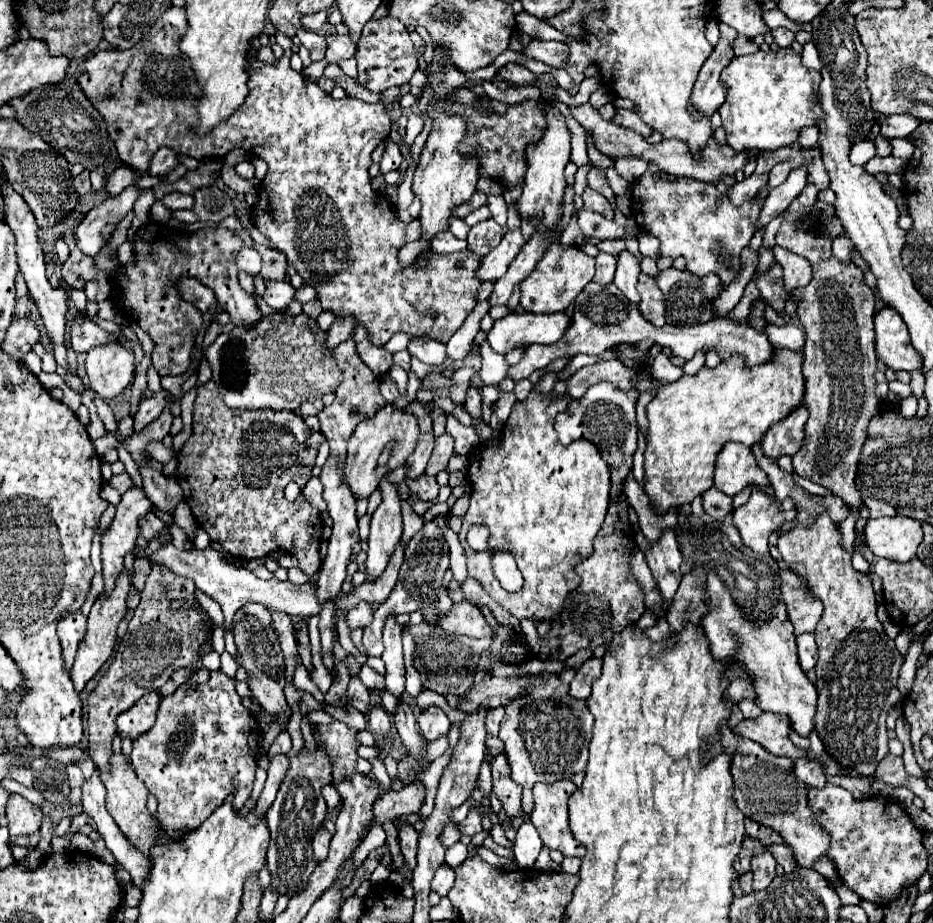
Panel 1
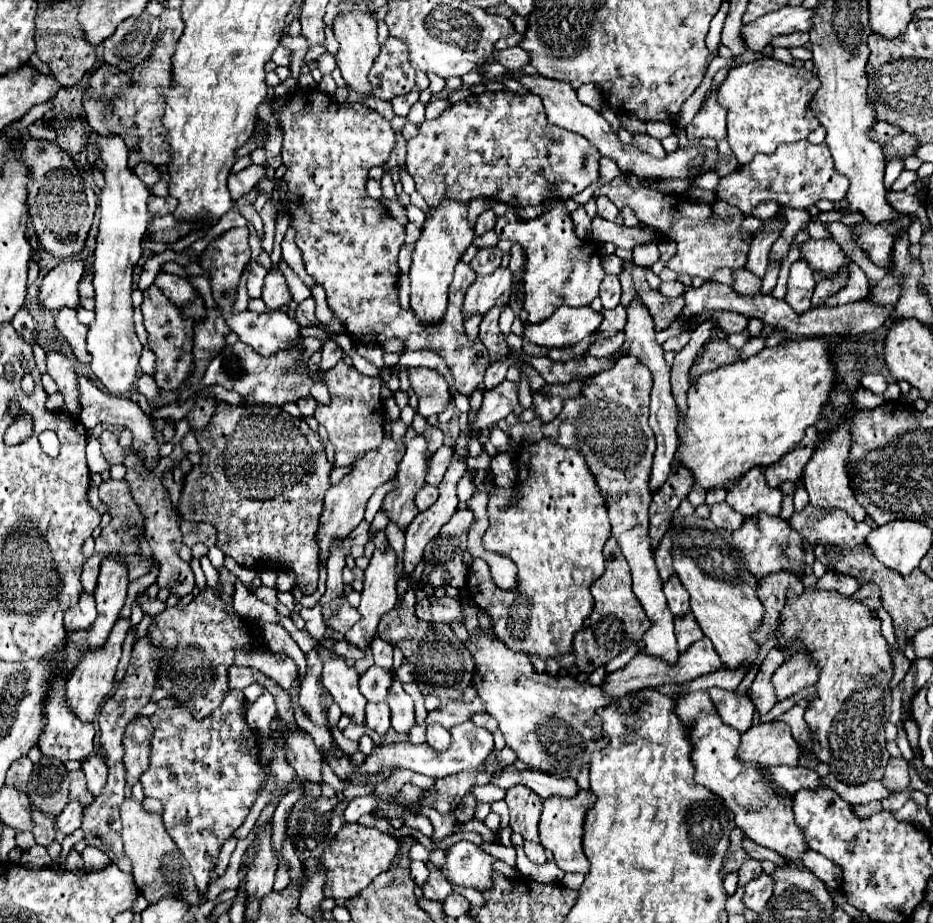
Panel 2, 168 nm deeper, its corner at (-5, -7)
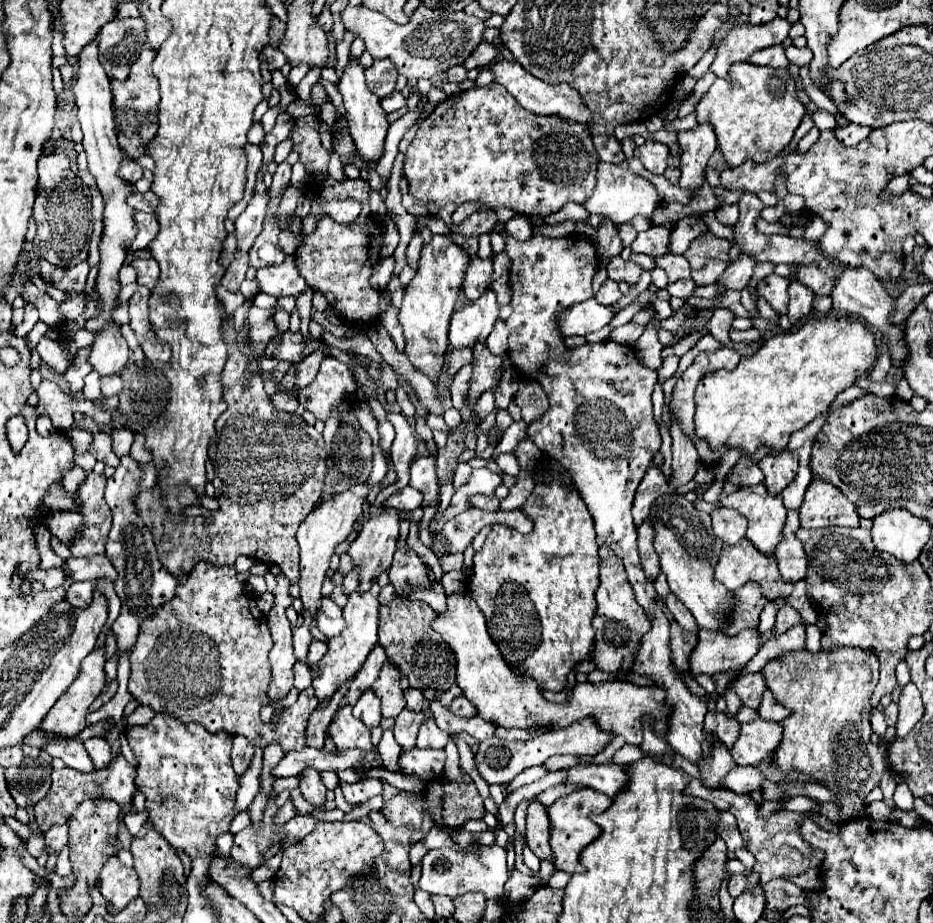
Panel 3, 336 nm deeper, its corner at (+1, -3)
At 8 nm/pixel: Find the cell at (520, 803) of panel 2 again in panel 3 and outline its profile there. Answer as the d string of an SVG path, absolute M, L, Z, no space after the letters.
M531 803L527 811L527 847L539 857L539 861L553 861L553 851L549 845L551 825L547 807L541 803Z

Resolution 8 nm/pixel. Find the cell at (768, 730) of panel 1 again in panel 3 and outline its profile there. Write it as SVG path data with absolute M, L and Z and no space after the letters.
M755 719L751 723L741 725L739 739L731 751L737 765L759 765L761 761L771 757L773 747L781 741L779 723Z

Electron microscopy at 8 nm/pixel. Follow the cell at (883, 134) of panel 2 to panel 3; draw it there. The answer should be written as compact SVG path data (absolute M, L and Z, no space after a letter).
M853 123L847 125L847 127L843 127L843 129L835 129L837 141L843 143L843 145L847 145L847 147L853 147L853 145L857 145L861 139L867 139L869 133L871 133L869 127L861 127L861 125L853 125Z

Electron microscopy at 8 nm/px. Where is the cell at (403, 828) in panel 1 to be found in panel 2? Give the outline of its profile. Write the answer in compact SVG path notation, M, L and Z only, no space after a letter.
M425 861L425 865L429 869L429 879L423 885L423 895L427 899L433 899L433 901L441 903L445 899L445 895L449 895L453 889L451 889L449 883L443 881L443 875L439 873L439 869L431 861Z

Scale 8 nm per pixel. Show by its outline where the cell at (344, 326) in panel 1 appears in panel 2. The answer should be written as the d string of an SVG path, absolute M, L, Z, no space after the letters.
M327 339L325 345L323 345L323 351L321 351L319 367L323 367L323 371L327 371L327 369L331 369L341 359L343 359L343 349L333 339Z

